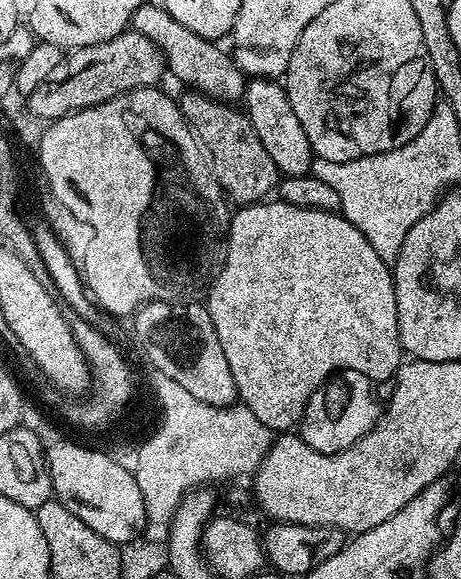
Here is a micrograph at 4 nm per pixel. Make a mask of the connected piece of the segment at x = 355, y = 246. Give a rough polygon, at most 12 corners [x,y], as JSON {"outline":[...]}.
{"outline":[[240,206],[207,308],[272,431],[403,364],[394,280],[341,216]]}

